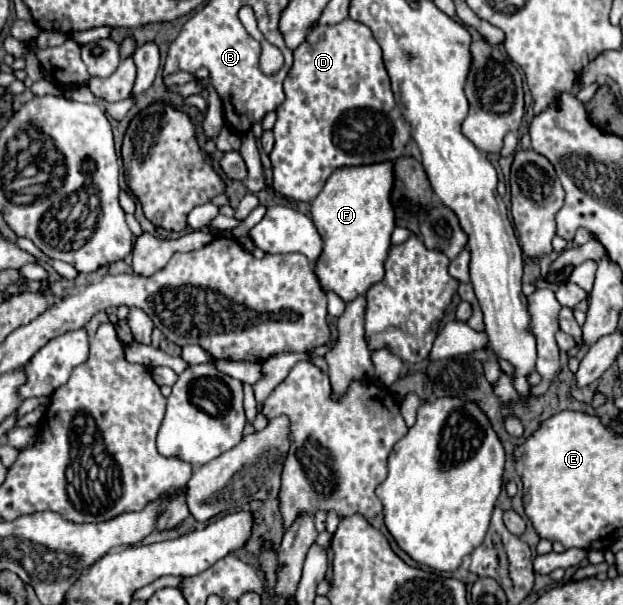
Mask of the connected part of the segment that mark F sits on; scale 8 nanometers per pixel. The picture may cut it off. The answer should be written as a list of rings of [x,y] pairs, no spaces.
[[[392,162],[340,168],[328,178],[316,200],[312,200],[312,222],[324,242],[322,254],[312,268],[320,288],[334,292],[346,304],[364,296],[370,286],[384,278],[384,260],[394,230],[394,210],[390,206],[392,184]]]

